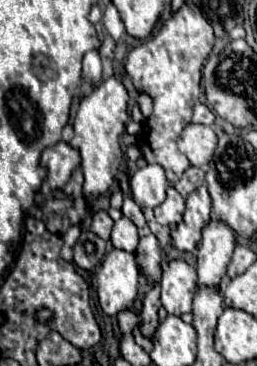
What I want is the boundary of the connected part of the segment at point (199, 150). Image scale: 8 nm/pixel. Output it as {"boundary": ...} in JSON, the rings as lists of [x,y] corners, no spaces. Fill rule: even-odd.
{"boundary":[[[186,125],[180,139],[178,149],[190,159],[194,167],[210,163],[214,149],[216,149],[216,133],[212,127],[206,125]]]}

